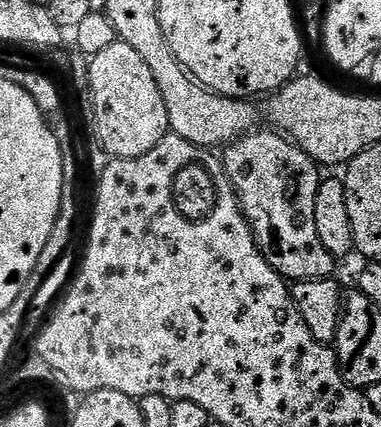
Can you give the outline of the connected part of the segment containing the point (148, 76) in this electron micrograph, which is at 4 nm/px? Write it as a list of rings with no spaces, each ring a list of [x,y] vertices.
[[[116,40],[114,46],[91,56],[88,61],[88,70],[89,90],[92,95],[90,119],[96,127],[94,140],[101,144],[102,150],[111,159],[142,158],[142,154],[154,150],[154,146],[158,146],[158,142],[162,142],[162,138],[169,135],[166,102],[162,102],[158,82],[154,82],[154,74],[150,71],[150,66],[146,66],[146,61],[132,47],[126,46],[126,42]]]

